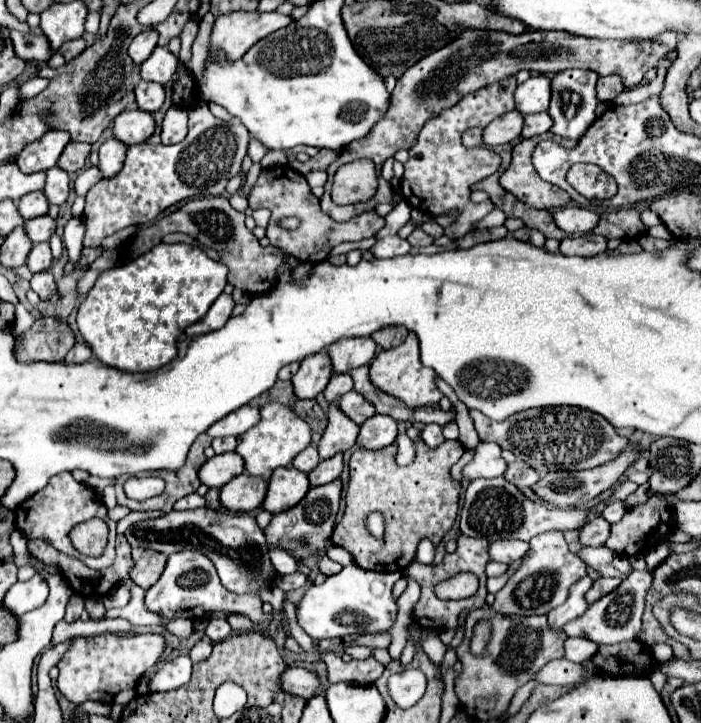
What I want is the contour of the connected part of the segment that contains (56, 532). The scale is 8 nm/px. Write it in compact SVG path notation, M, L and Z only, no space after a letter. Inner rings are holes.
M61 473L61 475L55 475L49 479L49 485L45 489L41 489L39 493L35 493L33 497L29 497L27 501L23 501L17 509L15 509L15 519L17 519L17 529L29 537L29 539L47 539L53 547L57 547L59 551L67 553L67 555L73 555L77 557L79 561L83 561L85 565L89 565L91 569L97 569L97 571L103 571L107 569L111 563L113 563L116 557L116 526L115 521L111 521L107 517L107 507L103 505L101 497L97 495L97 491L93 491L89 485L83 485L83 483L77 483L73 479L71 473ZM91 517L101 517L108 525L109 536L108 544L105 552L101 557L83 557L81 553L77 553L77 549L73 549L71 541L69 541L69 531L81 523L81 521L87 521Z

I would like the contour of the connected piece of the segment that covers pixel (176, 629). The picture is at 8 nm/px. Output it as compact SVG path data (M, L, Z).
M183 617L173 619L167 625L167 631L173 633L173 635L177 635L177 637L181 637L181 639L187 639L187 637L193 635L193 621L191 619L183 619Z

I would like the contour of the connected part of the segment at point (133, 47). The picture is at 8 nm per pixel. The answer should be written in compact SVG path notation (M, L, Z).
M147 29L147 31L139 33L139 35L131 41L127 53L129 53L129 57L133 59L135 65L141 65L141 63L151 55L151 51L153 51L155 47L157 47L157 31Z

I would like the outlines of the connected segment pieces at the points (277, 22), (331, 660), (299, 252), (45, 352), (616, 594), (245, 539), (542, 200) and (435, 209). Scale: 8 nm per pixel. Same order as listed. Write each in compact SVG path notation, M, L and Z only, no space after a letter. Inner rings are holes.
M237 11L223 15L215 21L209 41L209 57L215 51L223 51L227 61L241 59L251 45L269 33L287 27L293 19L281 13L257 13L257 11Z
M327 653L323 657L327 665L329 683L351 683L351 685L373 685L377 677L383 673L383 665L377 663L373 657L365 661L343 661L335 653Z
M277 165L275 169L271 169L271 167L263 169L259 179L255 181L251 193L247 195L247 201L249 201L251 209L253 209L253 205L259 205L259 207L267 207L271 211L271 221L267 225L267 237L269 237L271 245L279 247L287 255L293 255L295 259L307 261L307 263L317 263L317 261L327 259L329 249L333 249L339 243L369 239L385 225L385 219L379 217L375 211L361 213L345 223L333 221L329 215L325 215L321 211L319 199L311 193L307 179L301 173L293 171L289 165ZM285 217L299 217L301 225L293 231L281 229L279 221Z
M39 317L25 333L23 343L15 345L15 359L29 361L63 361L67 351L75 345L73 333L67 323L53 317Z
M647 569L645 571L631 571L629 577L623 579L615 591L611 591L603 599L595 601L593 605L589 605L589 609L581 617L569 621L563 627L563 631L567 633L567 637L585 637L589 641L603 643L603 645L613 645L613 643L637 639L639 629L641 629L641 615L645 609L645 593L647 593L651 581L653 581L651 571L647 571Z
M193 509L193 511L169 511L167 515L141 521L125 531L125 537L131 547L153 549L165 555L193 549L205 553L219 571L219 579L225 589L233 593L257 593L263 603L271 603L275 613L281 613L285 593L269 579L273 563L269 559L265 535L257 525L255 517L249 513L231 513L223 509Z
M543 133L543 135L537 135L537 137L533 137L533 139L523 139L521 143L517 143L517 145L513 147L513 161L511 161L511 167L501 175L501 187L503 187L505 191L513 193L519 201L523 201L523 203L527 203L527 205L531 205L531 207L535 207L535 209L557 209L557 207L565 207L565 205L571 203L569 193L565 193L563 189L559 189L557 185L551 185L551 183L539 179L539 175L537 175L537 171L535 171L535 167L533 167L533 163L531 163L533 149L537 147L537 143L541 143L541 141L545 141L545 139L555 141L555 143L559 143L559 145L575 145L575 141L557 137L557 135L553 135L553 133Z
M509 77L505 81L487 85L475 93L465 95L455 107L445 109L441 115L429 119L419 133L417 145L413 145L409 151L409 161L405 163L405 175L401 179L401 195L413 207L421 209L423 213L431 213L433 217L459 209L461 213L457 223L445 231L447 237L453 237L453 239L463 237L467 231L471 231L473 223L483 219L493 209L493 203L479 203L479 205L471 203L469 193L473 183L493 175L499 169L501 157L487 147L477 147L477 149L463 147L461 133L469 127L489 125L501 113L513 111L515 87L517 87L515 77Z

